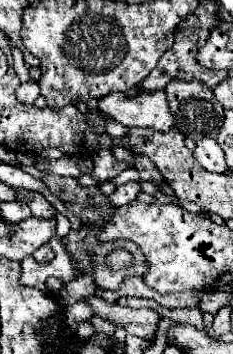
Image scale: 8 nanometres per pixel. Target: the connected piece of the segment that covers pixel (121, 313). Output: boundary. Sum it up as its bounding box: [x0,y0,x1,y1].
[84,296,160,338]

